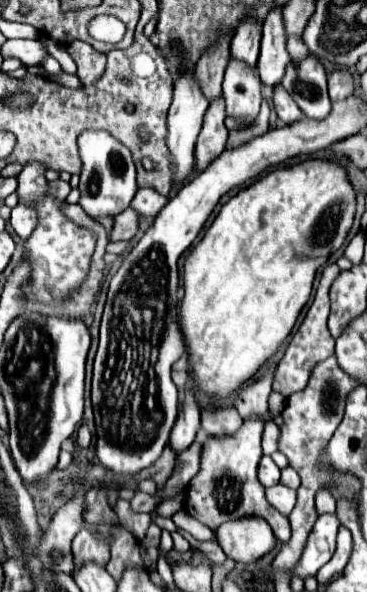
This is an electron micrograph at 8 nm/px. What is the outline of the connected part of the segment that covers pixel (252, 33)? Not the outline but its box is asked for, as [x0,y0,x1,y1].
[230,22,262,66]

